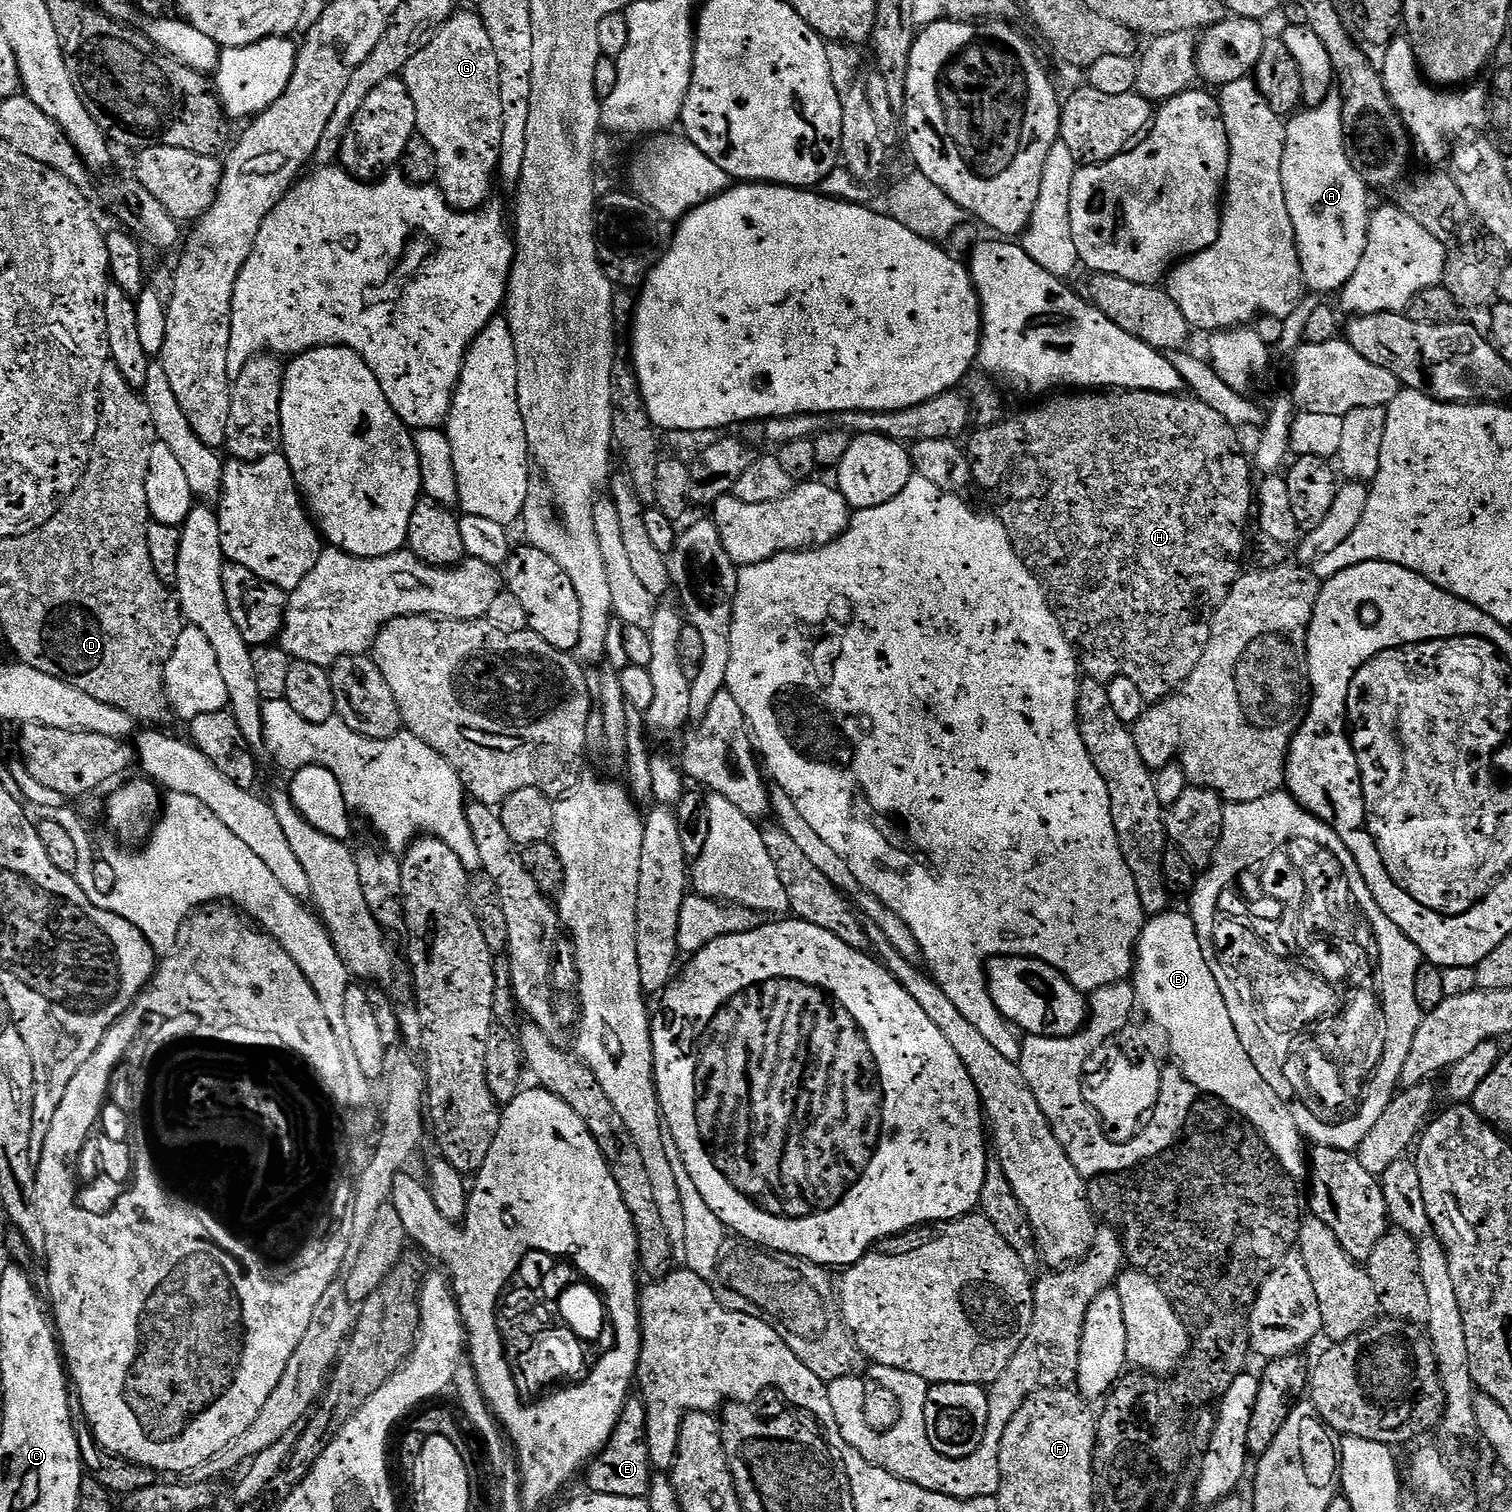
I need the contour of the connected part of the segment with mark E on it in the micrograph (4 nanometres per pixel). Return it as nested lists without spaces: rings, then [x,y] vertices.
[[[632,1394],[624,1403],[624,1413],[616,1424],[608,1444],[604,1451],[595,1456],[587,1465],[588,1488],[598,1494],[614,1494],[618,1498],[647,1497],[648,1491],[652,1488],[654,1469],[650,1462],[650,1450],[646,1442],[648,1433],[648,1411],[643,1399],[639,1395]]]

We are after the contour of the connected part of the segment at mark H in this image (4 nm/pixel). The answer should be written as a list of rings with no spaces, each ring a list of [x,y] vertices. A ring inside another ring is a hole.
[[[1076,390],[1071,394],[1056,394],[1048,399],[1052,398],[1053,400],[1048,400],[1045,404],[1038,405],[1037,408],[1028,408],[1025,412],[1018,413],[1017,416],[1010,417],[1011,415],[1009,415],[1007,418],[1002,418],[997,424],[992,424],[989,428],[976,428],[967,437],[967,440],[969,440],[968,444],[966,443],[966,455],[972,467],[972,478],[975,487],[980,487],[988,495],[989,502],[996,507],[993,508],[994,514],[1002,522],[1002,526],[1006,530],[1014,550],[1020,555],[1022,562],[1032,571],[1036,581],[1044,588],[1044,595],[1048,597],[1048,604],[1052,608],[1054,618],[1058,618],[1058,626],[1062,626],[1062,634],[1066,634],[1066,638],[1072,643],[1072,651],[1076,654],[1079,667],[1083,671],[1085,668],[1088,671],[1085,673],[1093,680],[1107,682],[1113,680],[1115,676],[1130,678],[1130,682],[1134,682],[1134,686],[1138,686],[1138,690],[1145,698],[1152,702],[1159,702],[1165,696],[1172,695],[1183,684],[1184,679],[1198,666],[1198,662],[1208,645],[1208,640],[1212,637],[1212,615],[1215,614],[1216,609],[1220,607],[1220,604],[1228,596],[1228,589],[1231,588],[1238,575],[1236,563],[1239,562],[1240,554],[1243,550],[1244,553],[1246,550],[1244,527],[1248,524],[1248,516],[1250,520],[1250,509],[1254,504],[1254,480],[1252,484],[1251,478],[1248,477],[1250,460],[1249,457],[1248,460],[1244,457],[1244,448],[1240,445],[1241,433],[1233,428],[1230,422],[1226,422],[1226,418],[1222,418],[1222,414],[1216,413],[1215,410],[1210,410],[1210,406],[1206,406],[1206,402],[1196,399],[1191,394],[1134,392],[1131,390]]]

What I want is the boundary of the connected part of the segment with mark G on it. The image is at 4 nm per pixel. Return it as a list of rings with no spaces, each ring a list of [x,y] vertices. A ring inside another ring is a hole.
[[[457,11],[439,30],[433,34],[429,44],[419,48],[408,59],[408,65],[404,67],[402,79],[408,88],[410,98],[414,98],[414,110],[416,111],[416,131],[430,146],[434,146],[434,158],[438,158],[438,170],[436,171],[436,180],[440,193],[446,198],[446,202],[452,208],[457,208],[459,212],[474,212],[483,209],[484,205],[489,203],[490,196],[488,191],[494,188],[494,177],[497,175],[499,166],[499,148],[502,146],[502,99],[499,94],[499,64],[498,57],[494,54],[493,43],[490,42],[490,36],[486,32],[482,18],[475,11],[463,12]]]

